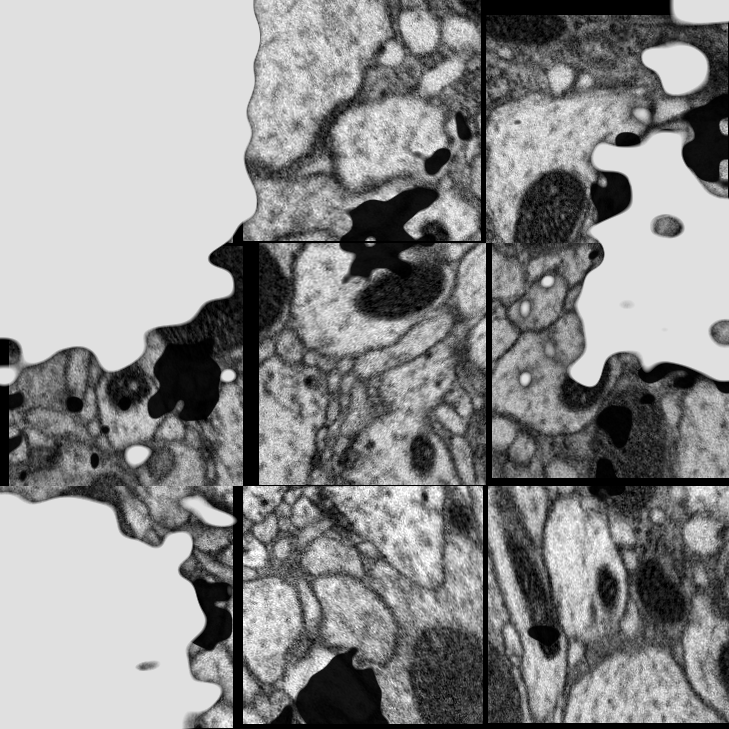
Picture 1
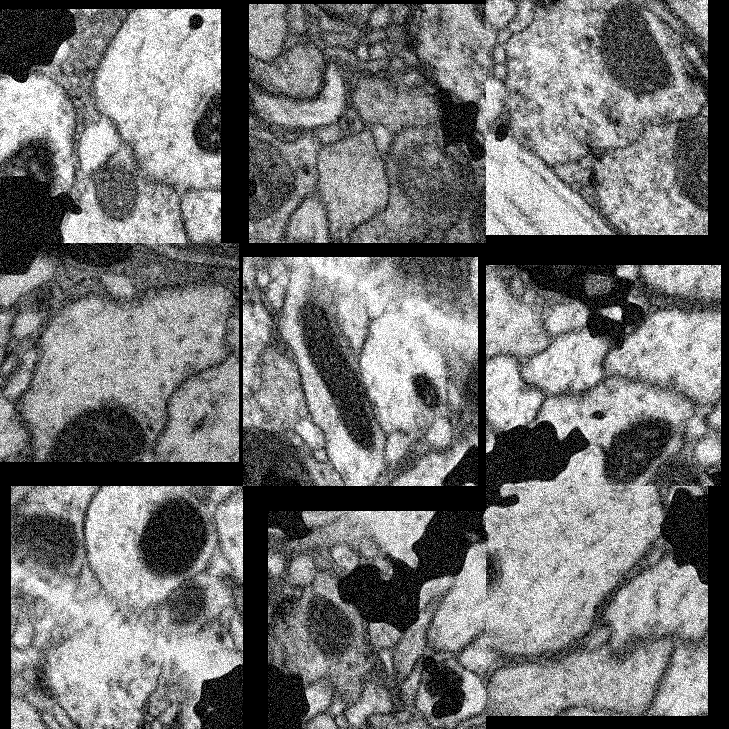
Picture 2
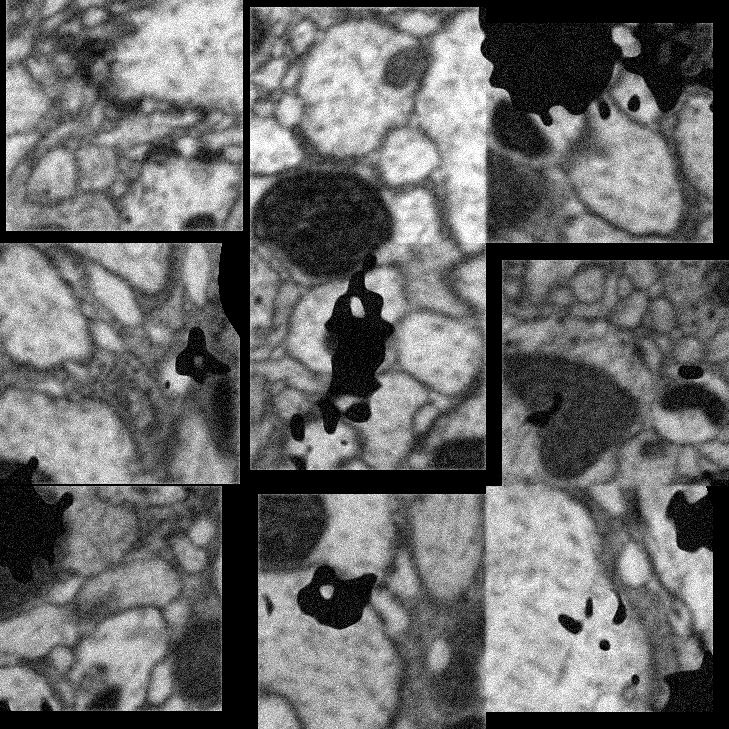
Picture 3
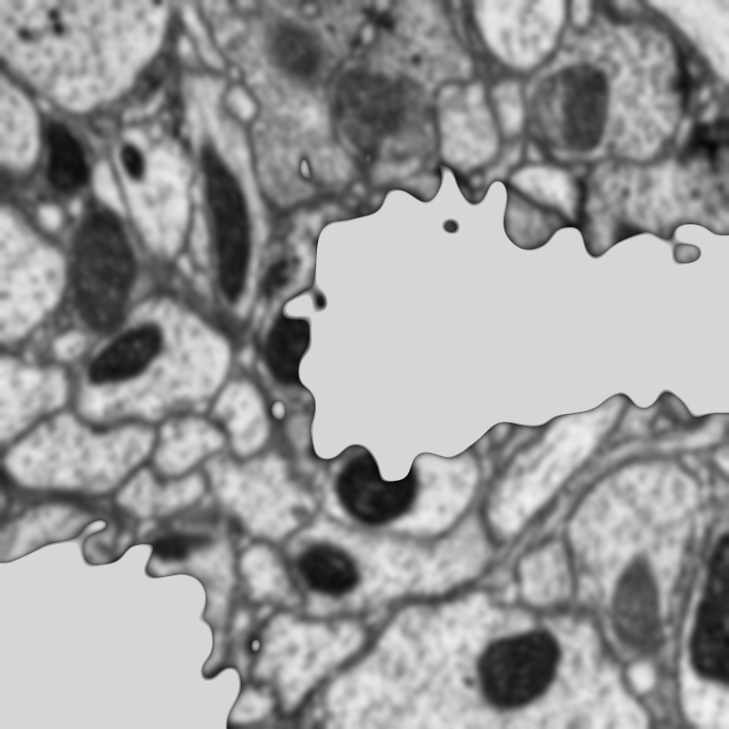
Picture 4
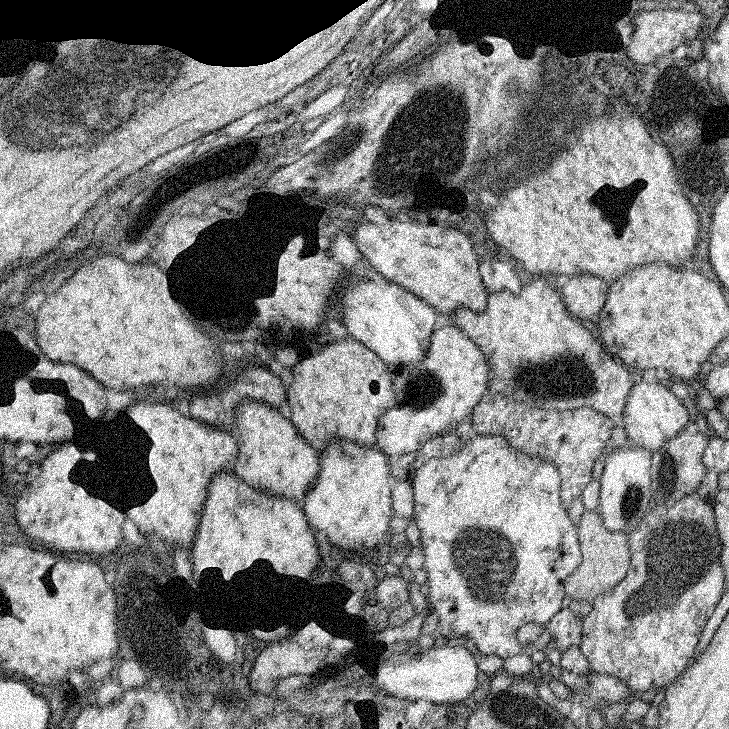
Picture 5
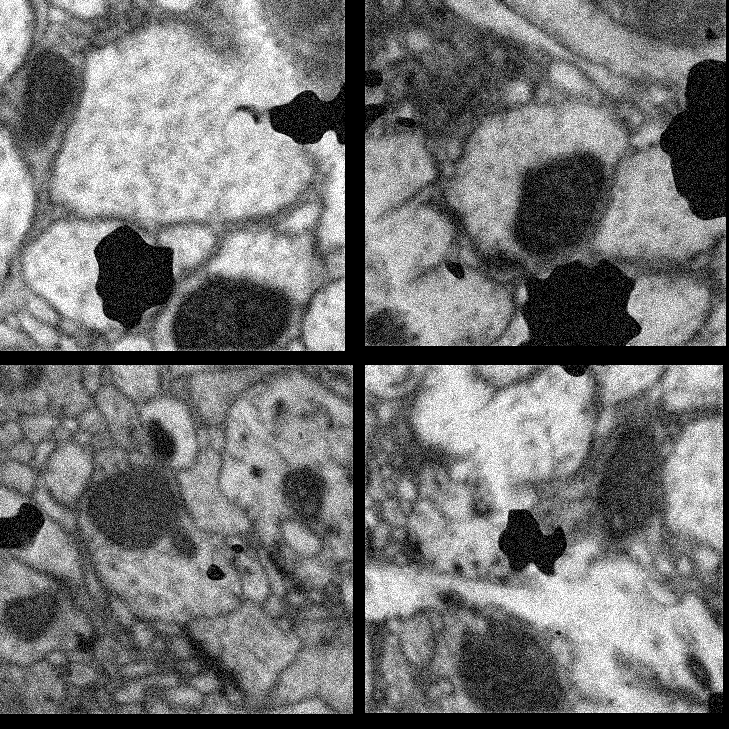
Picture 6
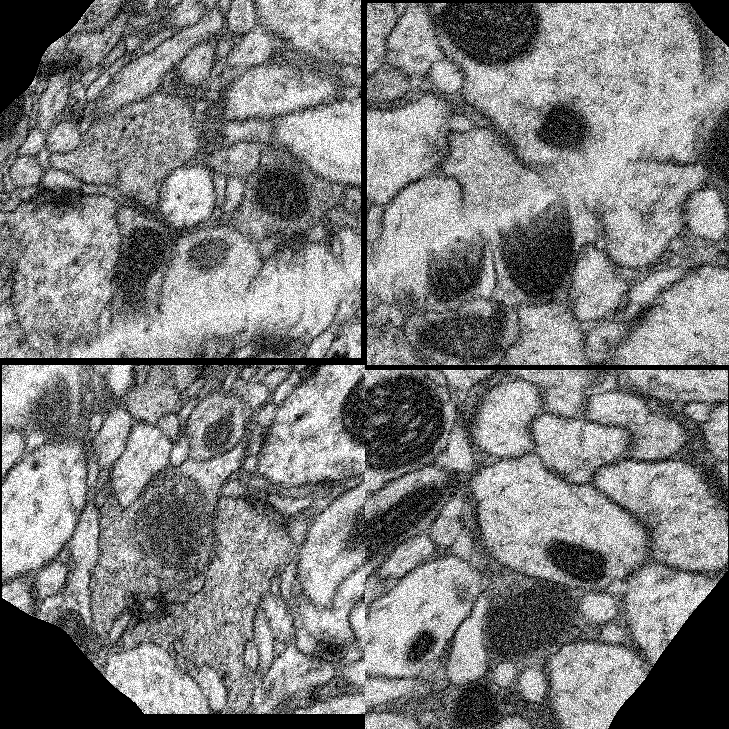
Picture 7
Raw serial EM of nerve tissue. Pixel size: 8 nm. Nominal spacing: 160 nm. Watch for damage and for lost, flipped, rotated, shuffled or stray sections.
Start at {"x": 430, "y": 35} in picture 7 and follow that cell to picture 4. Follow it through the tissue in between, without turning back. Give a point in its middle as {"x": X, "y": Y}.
{"x": 545, "y": 576}

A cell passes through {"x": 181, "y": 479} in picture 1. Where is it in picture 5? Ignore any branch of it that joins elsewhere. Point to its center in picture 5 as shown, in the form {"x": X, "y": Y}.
{"x": 605, "y": 558}

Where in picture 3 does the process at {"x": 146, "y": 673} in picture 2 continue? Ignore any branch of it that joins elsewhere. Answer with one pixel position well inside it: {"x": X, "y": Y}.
{"x": 218, "y": 49}

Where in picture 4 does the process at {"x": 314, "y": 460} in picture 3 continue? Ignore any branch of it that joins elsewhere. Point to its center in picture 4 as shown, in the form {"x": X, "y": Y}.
{"x": 240, "y": 408}

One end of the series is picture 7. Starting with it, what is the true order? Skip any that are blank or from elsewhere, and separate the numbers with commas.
7, 4, 2, 1, 3, 6, 5

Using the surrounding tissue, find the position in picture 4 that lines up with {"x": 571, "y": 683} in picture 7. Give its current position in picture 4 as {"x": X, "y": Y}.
{"x": 21, "y": 280}

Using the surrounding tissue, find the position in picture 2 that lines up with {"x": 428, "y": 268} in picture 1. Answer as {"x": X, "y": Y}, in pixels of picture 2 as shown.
{"x": 183, "y": 540}

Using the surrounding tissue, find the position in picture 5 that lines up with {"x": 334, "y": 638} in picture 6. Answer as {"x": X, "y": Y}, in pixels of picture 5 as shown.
{"x": 502, "y": 701}

